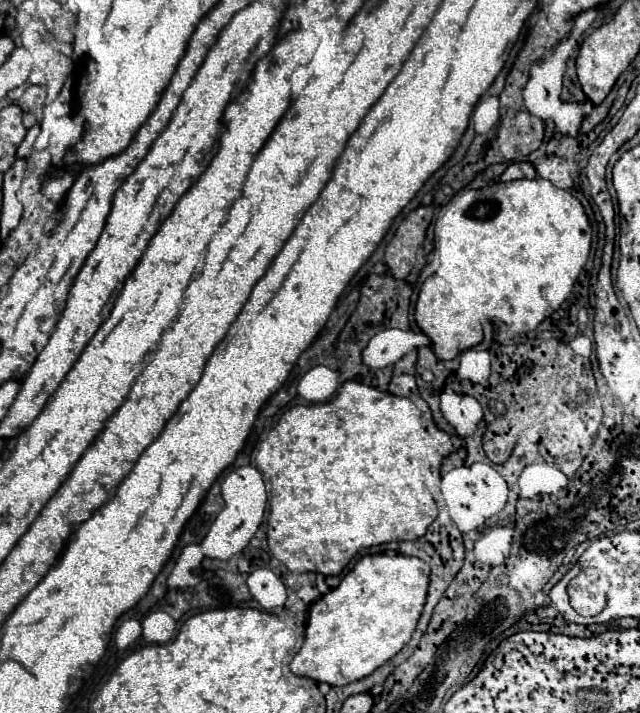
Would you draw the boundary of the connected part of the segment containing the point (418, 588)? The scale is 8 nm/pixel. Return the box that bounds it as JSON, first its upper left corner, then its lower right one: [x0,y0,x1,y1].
[291,553,431,685]

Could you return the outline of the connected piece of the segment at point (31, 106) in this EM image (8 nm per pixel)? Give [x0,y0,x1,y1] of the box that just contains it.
[17,85,47,111]

